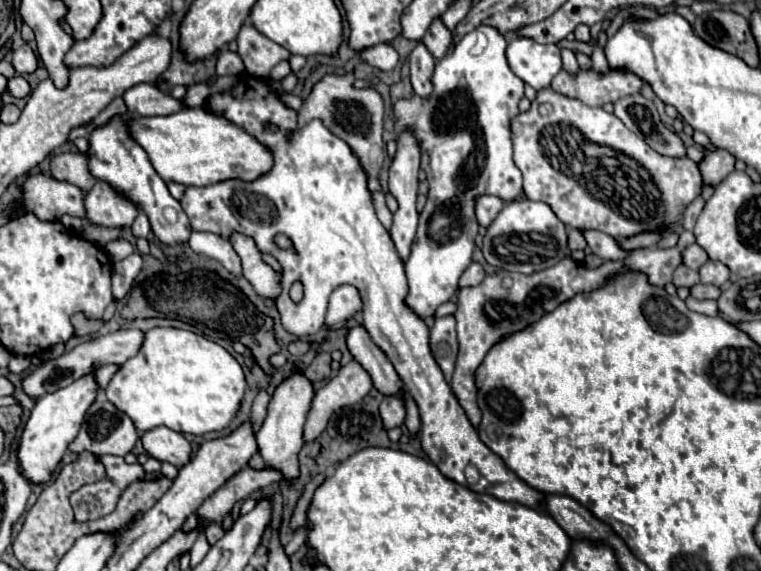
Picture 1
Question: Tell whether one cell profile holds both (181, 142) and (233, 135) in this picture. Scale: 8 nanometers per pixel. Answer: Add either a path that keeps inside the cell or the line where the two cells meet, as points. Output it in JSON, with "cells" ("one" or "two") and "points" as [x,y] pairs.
{"cells":"one","points":[[183,139],[211,130]]}

